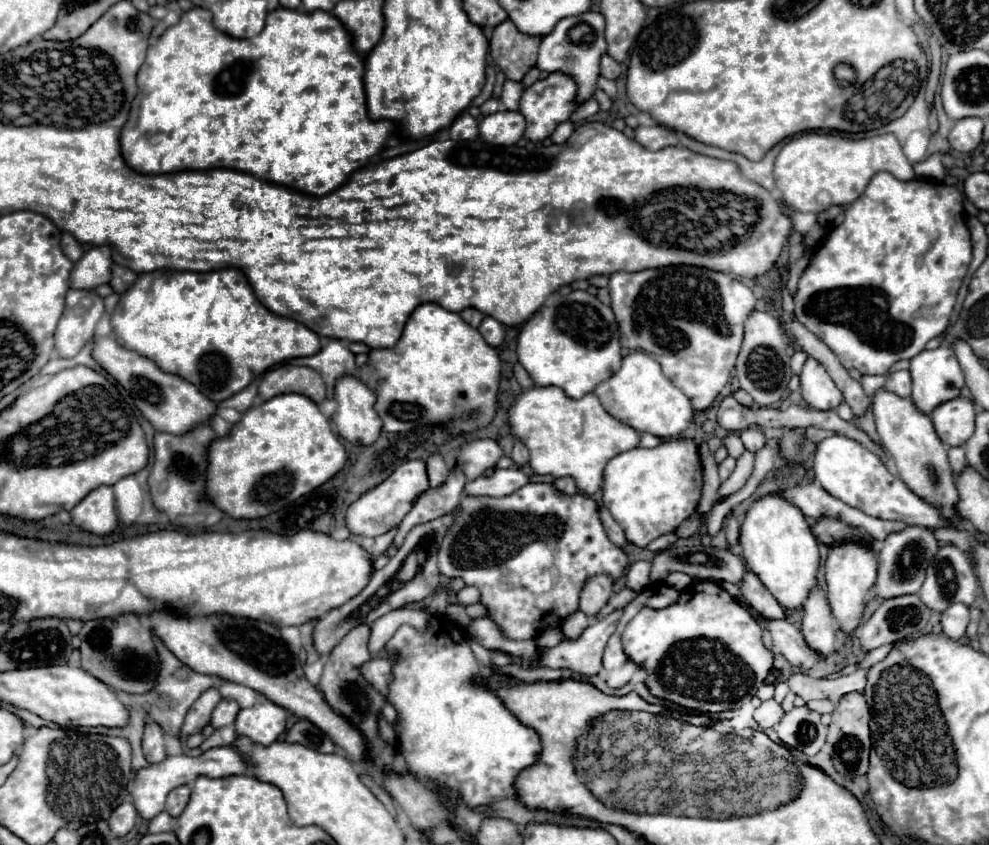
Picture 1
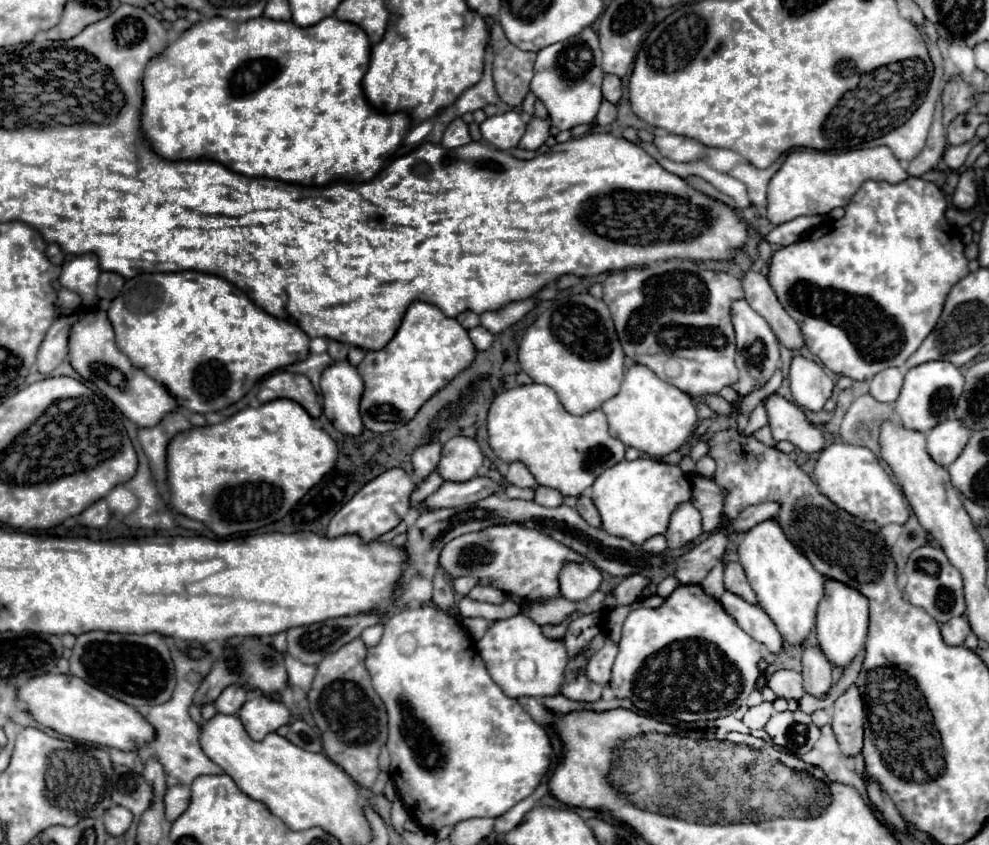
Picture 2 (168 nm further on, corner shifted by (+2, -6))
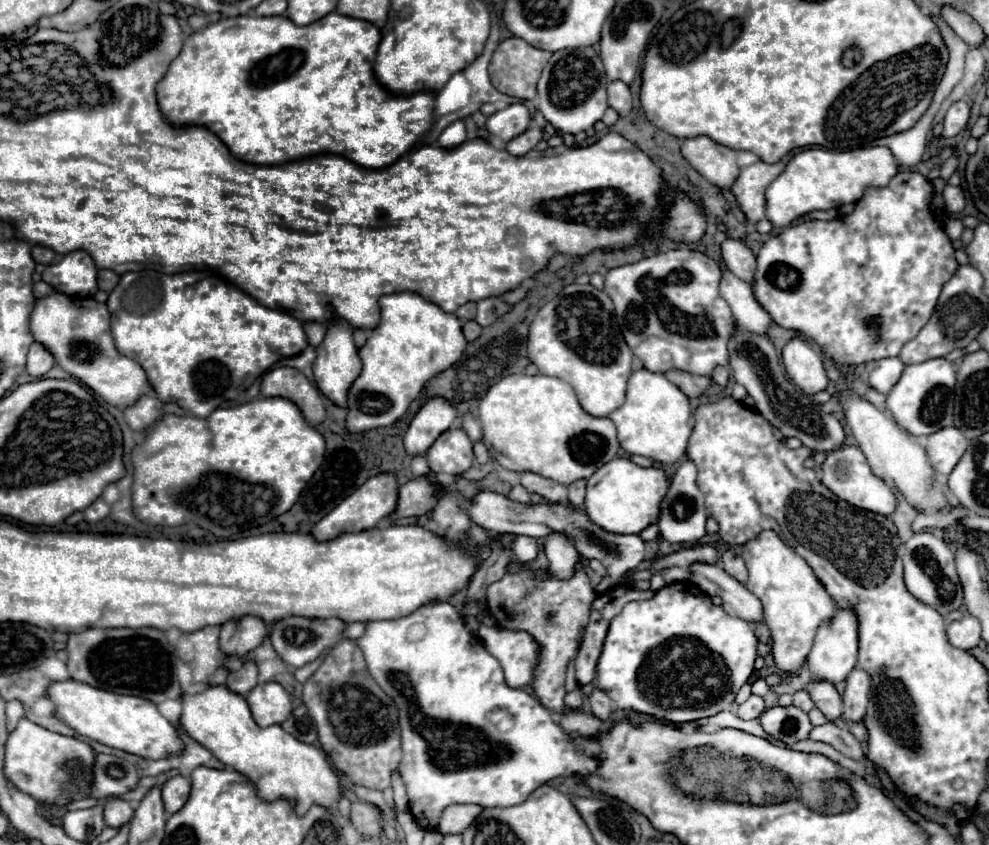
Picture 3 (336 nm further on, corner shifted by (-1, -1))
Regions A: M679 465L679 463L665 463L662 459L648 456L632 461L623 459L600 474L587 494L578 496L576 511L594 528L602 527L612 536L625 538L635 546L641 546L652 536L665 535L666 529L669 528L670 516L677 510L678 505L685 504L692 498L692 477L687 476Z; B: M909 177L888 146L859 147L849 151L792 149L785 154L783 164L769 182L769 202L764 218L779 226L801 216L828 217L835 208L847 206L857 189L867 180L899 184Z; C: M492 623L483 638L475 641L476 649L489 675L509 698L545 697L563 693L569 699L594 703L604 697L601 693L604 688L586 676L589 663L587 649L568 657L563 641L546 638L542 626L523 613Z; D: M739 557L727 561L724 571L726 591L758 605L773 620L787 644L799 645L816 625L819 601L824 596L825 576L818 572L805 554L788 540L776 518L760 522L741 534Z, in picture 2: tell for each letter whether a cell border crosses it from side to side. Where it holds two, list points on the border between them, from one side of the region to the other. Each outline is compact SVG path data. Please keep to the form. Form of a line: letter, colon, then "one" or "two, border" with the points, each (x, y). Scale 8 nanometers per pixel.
A: two, border (588, 492), (600, 515), (602, 526)
B: one
C: two, border (568, 657), (563, 668), (561, 692)
D: two, border (736, 559), (754, 592), (758, 604)

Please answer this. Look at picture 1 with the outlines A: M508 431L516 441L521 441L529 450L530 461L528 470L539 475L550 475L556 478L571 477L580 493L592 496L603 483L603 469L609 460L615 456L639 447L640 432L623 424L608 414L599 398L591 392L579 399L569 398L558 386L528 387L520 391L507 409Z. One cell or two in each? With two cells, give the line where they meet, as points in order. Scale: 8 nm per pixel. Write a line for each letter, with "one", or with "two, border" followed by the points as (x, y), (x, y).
A: one

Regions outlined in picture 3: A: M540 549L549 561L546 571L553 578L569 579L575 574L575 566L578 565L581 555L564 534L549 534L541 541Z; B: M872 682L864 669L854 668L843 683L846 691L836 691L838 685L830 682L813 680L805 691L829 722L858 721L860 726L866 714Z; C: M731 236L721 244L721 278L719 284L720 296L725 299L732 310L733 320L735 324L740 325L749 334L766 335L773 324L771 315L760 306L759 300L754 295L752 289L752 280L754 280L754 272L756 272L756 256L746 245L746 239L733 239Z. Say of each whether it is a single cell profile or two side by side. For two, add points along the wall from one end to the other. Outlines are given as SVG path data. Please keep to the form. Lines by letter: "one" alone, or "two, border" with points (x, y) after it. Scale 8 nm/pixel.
A: one
B: two, border (841, 691), (842, 706), (842, 720)
C: two, border (722, 265), (737, 276), (751, 284)

